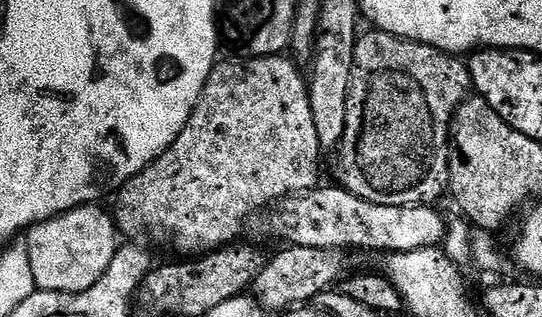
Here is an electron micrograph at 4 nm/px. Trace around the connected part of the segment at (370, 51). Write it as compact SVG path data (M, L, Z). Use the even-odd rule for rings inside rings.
M360 40L357 41L354 48L352 79L348 89L348 107L346 108L346 126L344 134L340 137L338 143L340 159L336 162L335 181L343 186L344 189L349 190L354 196L374 204L382 204L383 206L423 206L425 204L436 204L436 201L443 194L445 197L448 190L448 140L453 113L456 107L460 105L460 101L456 99L456 90L460 90L460 86L456 86L456 82L452 82L452 74L460 74L460 69L464 67L465 63L459 57L446 56L443 50L427 46L421 42L410 42L407 40L384 41L388 42L364 42L364 40ZM400 50L408 50L408 66L412 66L412 70L408 70L408 74L412 74L412 78L400 78L400 74L396 74L396 70L384 70L384 66L400 66L400 58L396 58L396 54L400 54Z

